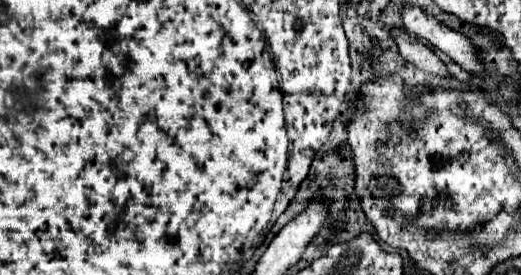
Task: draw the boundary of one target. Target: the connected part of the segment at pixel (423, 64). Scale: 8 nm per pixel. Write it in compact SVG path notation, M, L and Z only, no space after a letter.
M393 29L391 33L393 33L393 39L399 47L399 53L405 61L409 61L411 65L415 65L421 71L427 71L427 73L433 73L433 75L439 75L439 77L449 77L447 65L433 53L431 47L417 43L403 29Z

